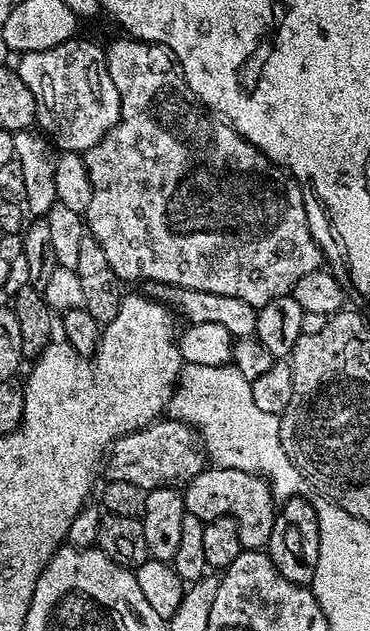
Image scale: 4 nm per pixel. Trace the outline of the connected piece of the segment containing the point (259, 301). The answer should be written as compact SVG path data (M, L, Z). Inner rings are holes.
M120 35L117 41L112 41L106 45L104 49L104 58L106 59L106 67L110 71L110 79L114 79L114 87L118 87L118 95L120 96L120 122L116 124L116 128L112 130L108 136L104 137L98 146L98 153L104 157L116 157L109 163L108 169L100 170L96 167L89 168L88 174L90 175L90 187L92 194L90 195L90 207L82 215L86 222L86 229L90 236L97 241L102 247L102 251L106 251L106 259L110 263L110 267L114 267L114 275L120 278L121 282L128 283L128 281L144 281L143 283L159 283L162 285L177 285L178 287L186 287L194 291L214 291L214 295L231 295L234 299L242 299L246 303L254 306L265 305L270 303L270 299L275 297L286 297L291 294L292 289L298 283L298 279L302 279L302 275L310 275L310 271L321 268L322 261L320 261L320 245L316 242L316 237L312 234L312 225L308 222L308 209L304 206L304 193L302 190L301 182L297 181L295 177L289 175L285 170L281 169L279 165L272 164L268 160L268 156L262 151L258 151L258 147L254 147L245 137L238 135L238 131L234 131L231 125L225 123L223 120L216 120L203 110L199 100L191 95L186 94L183 90L179 90L178 79L171 72L163 73L160 69L155 69L152 66L152 52L154 52L151 44L137 41L127 35ZM168 89L168 93L176 100L176 137L156 137L160 133L160 108L163 107L164 92Z

